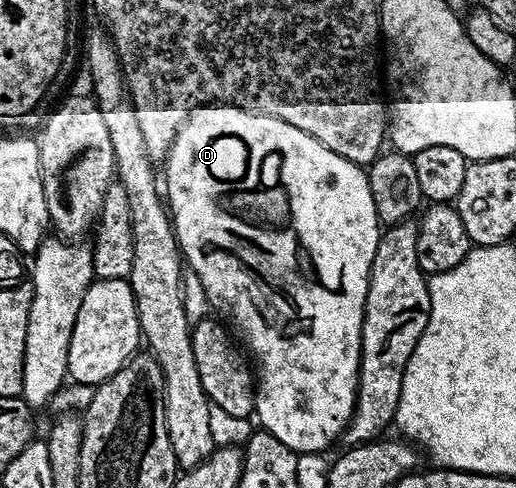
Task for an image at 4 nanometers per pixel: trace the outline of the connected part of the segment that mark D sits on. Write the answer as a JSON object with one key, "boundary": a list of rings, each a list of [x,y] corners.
{"boundary":[[[230,105],[196,107],[187,116],[186,123],[176,130],[175,140],[165,160],[166,167],[165,203],[169,208],[175,228],[175,239],[179,242],[179,249],[186,266],[201,281],[207,294],[207,302],[212,308],[231,307],[231,319],[235,322],[234,330],[237,335],[239,330],[238,338],[242,340],[245,347],[247,342],[248,352],[251,350],[255,354],[257,386],[254,418],[259,419],[258,426],[264,431],[273,433],[273,437],[277,437],[281,445],[289,445],[289,449],[293,449],[296,453],[325,450],[334,439],[338,440],[346,431],[347,424],[351,422],[351,414],[355,411],[367,282],[373,253],[377,249],[377,241],[381,234],[381,224],[373,205],[373,193],[369,193],[366,170],[360,164],[351,163],[345,157],[333,153],[333,149],[325,149],[325,145],[321,145],[317,137],[309,137],[309,133],[301,133],[301,129],[277,117],[258,115]]]}

